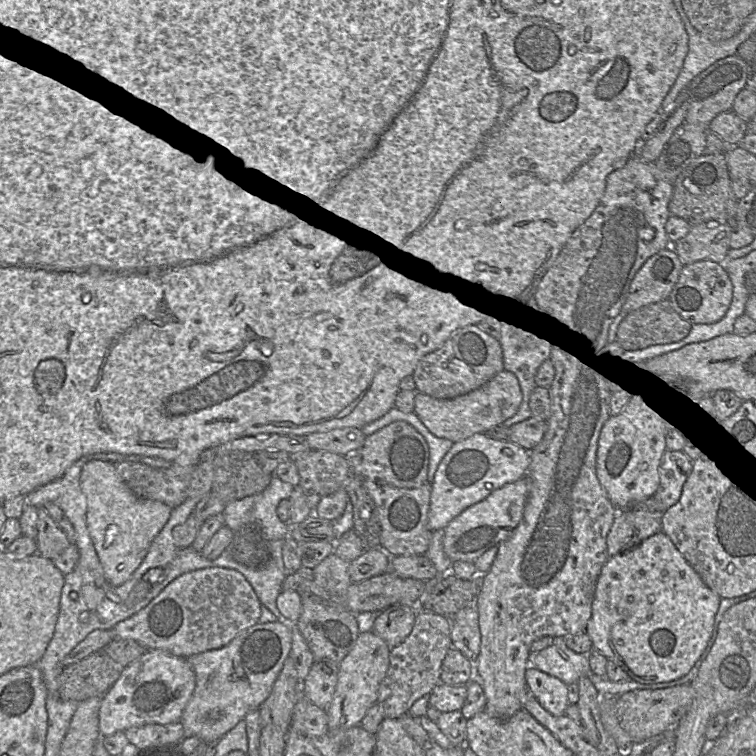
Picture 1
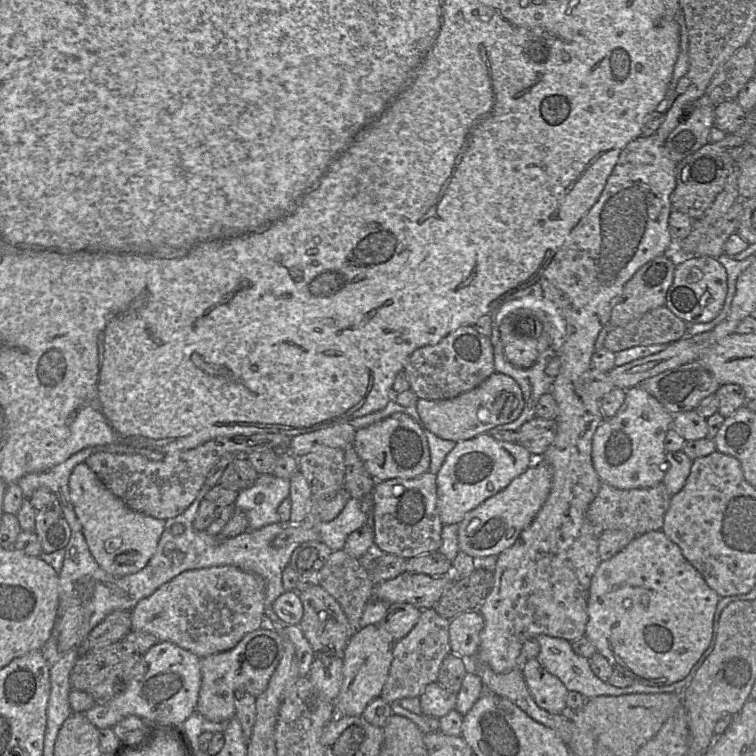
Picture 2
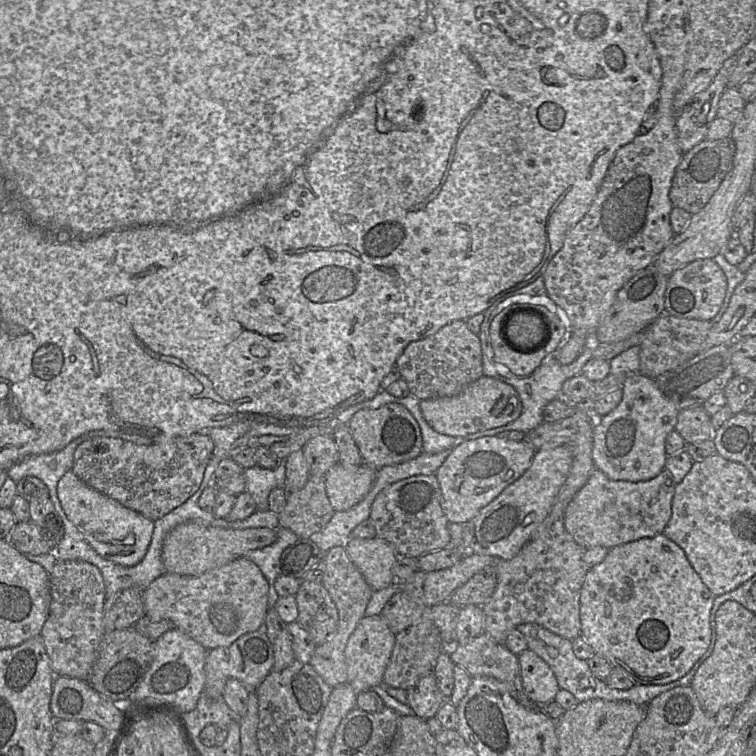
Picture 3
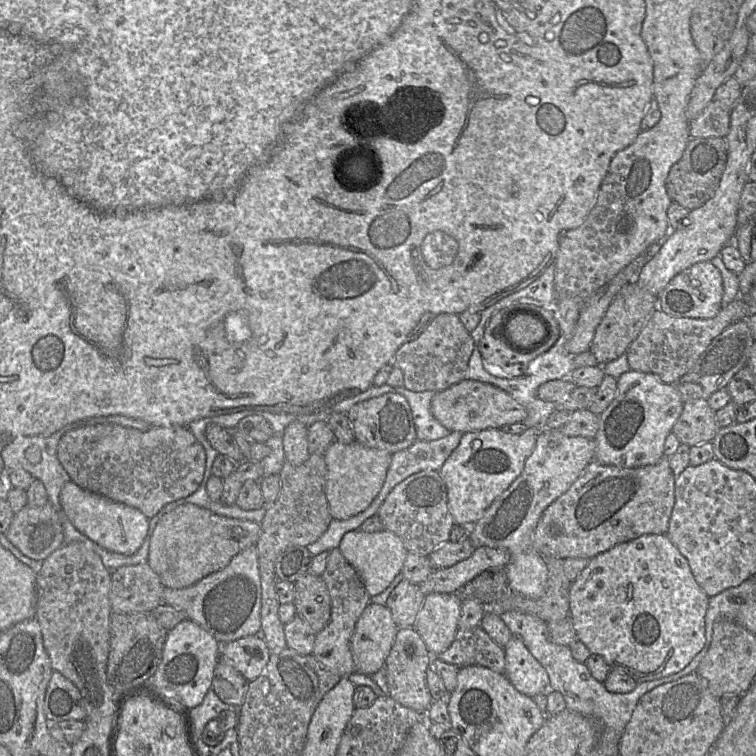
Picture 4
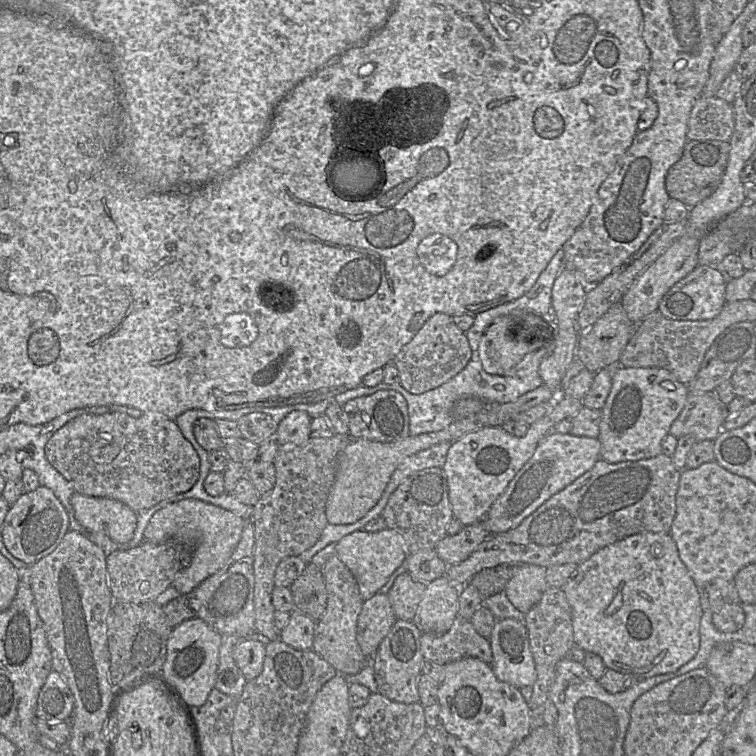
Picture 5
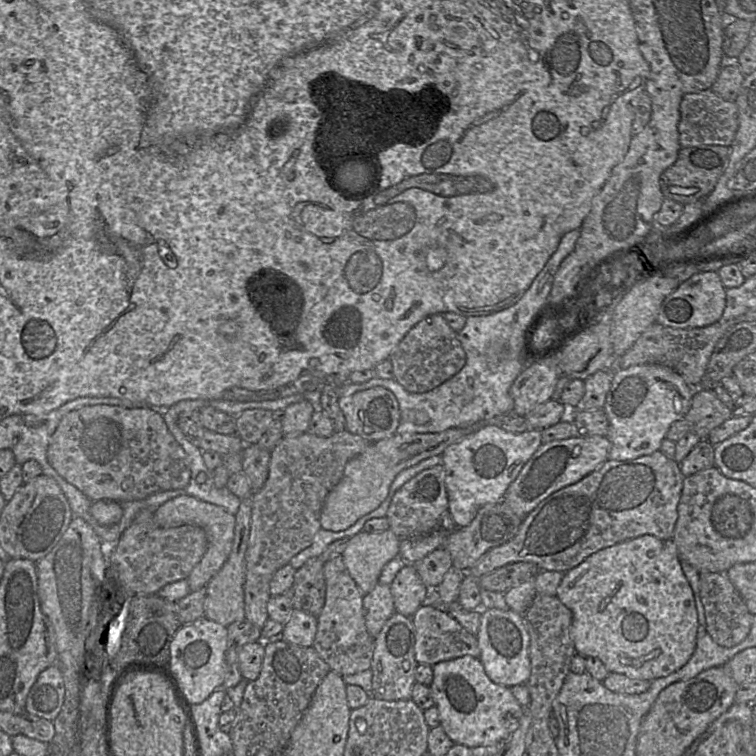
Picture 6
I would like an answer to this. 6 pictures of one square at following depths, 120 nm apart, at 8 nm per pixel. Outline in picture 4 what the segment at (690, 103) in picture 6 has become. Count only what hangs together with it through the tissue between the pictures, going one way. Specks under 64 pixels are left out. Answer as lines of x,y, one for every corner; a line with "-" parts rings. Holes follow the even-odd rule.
716,100
711,101
699,116
690,122
690,137
726,137
730,131
730,111
722,108

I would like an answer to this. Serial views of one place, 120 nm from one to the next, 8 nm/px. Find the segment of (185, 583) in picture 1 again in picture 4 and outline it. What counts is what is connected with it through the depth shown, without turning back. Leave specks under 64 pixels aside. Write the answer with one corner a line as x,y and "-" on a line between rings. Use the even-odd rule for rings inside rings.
256,545
241,551
225,568
209,574
196,584
182,589
164,587
162,593
162,603
185,612
187,619
199,624
219,643
256,635
261,629
261,598

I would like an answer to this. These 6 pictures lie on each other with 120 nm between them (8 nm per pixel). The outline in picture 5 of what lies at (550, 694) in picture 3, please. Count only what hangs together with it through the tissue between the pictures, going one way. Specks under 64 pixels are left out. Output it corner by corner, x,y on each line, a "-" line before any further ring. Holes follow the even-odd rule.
497,619
489,641
493,653
491,667
497,678
517,688
532,687
537,672
525,623

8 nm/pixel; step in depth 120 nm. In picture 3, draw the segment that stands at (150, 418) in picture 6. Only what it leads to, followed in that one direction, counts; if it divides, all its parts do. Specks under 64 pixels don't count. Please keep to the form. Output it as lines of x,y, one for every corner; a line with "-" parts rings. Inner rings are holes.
202,433
162,438
148,445
95,435
78,445
71,470
87,486
156,521
199,489
213,449
213,440

